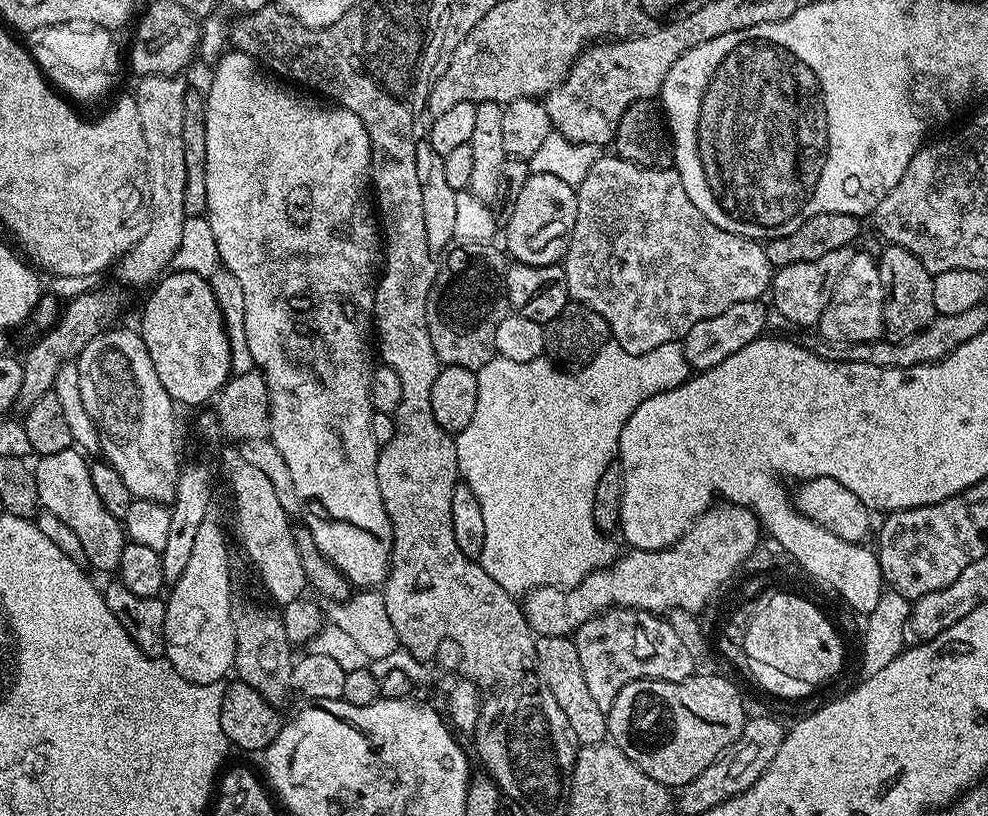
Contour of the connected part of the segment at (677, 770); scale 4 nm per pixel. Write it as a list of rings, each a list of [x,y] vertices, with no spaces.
[[[693,674],[682,682],[666,682],[665,680],[635,680],[622,690],[618,690],[618,698],[606,710],[608,717],[608,736],[634,766],[638,766],[654,782],[663,784],[669,790],[679,790],[689,784],[710,762],[714,762],[742,734],[746,723],[744,716],[744,700],[740,692],[724,676],[717,674]]]

